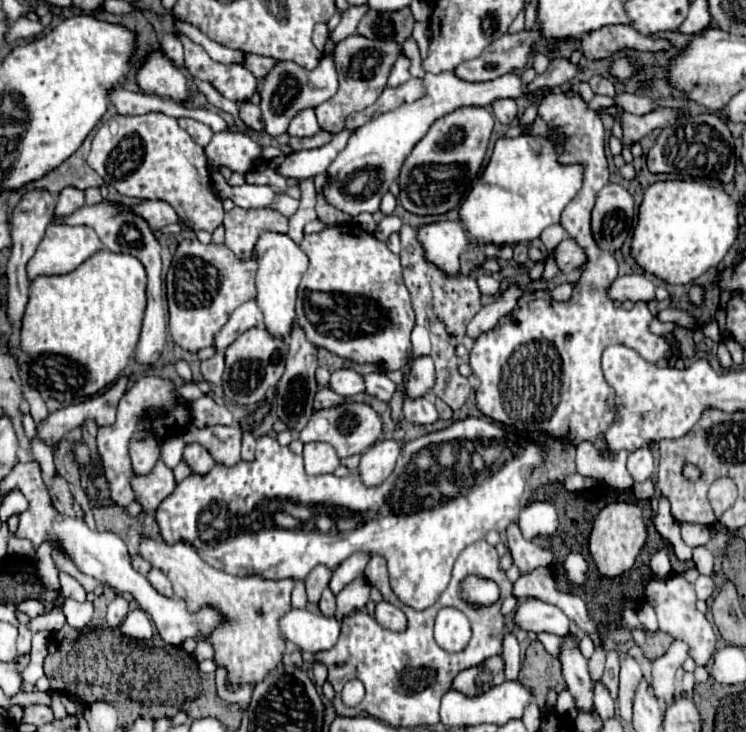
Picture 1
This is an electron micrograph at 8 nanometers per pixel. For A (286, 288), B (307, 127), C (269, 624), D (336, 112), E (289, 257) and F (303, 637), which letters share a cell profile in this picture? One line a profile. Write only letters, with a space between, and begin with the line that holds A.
A E
B
C
D
F

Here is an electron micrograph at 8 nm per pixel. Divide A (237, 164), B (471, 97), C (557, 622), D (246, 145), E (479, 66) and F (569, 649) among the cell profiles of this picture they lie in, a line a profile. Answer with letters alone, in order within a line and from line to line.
A D
B
C
E
F

